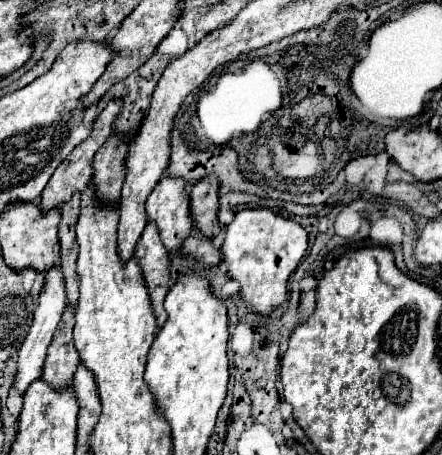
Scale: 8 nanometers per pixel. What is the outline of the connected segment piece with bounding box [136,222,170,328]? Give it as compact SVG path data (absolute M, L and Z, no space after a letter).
M148 222L138 244L136 244L136 256L138 262L142 264L142 272L144 272L144 280L148 284L150 290L150 298L152 298L152 308L158 320L158 326L162 328L162 324L166 322L166 310L164 310L164 298L170 290L170 256L168 250L164 248L160 234L158 234L158 226L154 226L154 222Z

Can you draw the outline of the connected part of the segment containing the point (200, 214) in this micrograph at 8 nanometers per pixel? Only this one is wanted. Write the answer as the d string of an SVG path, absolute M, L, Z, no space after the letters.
M206 176L200 182L196 182L190 190L192 198L192 218L196 222L196 228L206 236L214 238L220 230L218 224L218 178Z

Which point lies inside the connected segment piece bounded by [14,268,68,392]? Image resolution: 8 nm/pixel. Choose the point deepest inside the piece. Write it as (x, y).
(52, 301)

